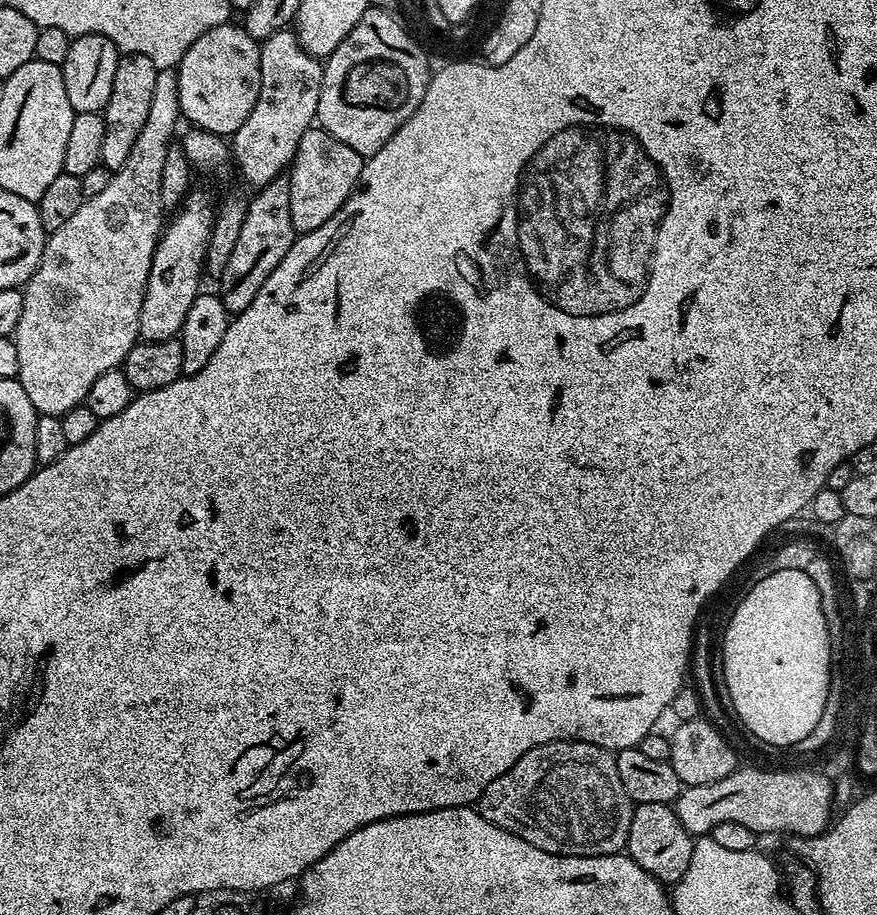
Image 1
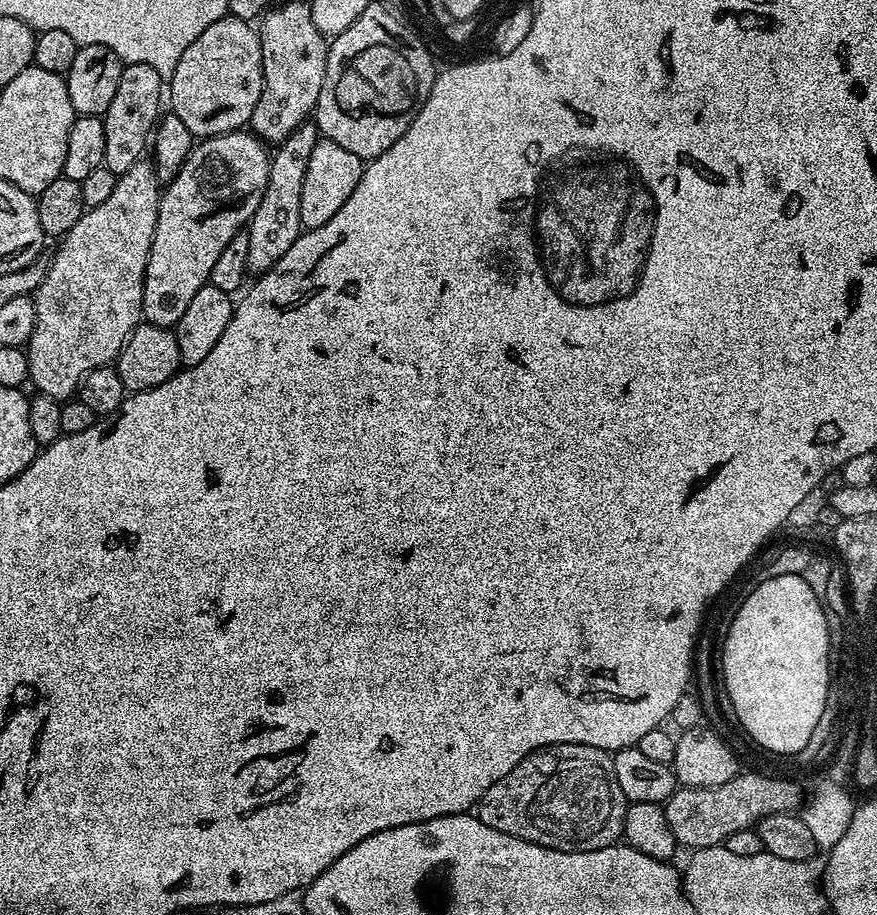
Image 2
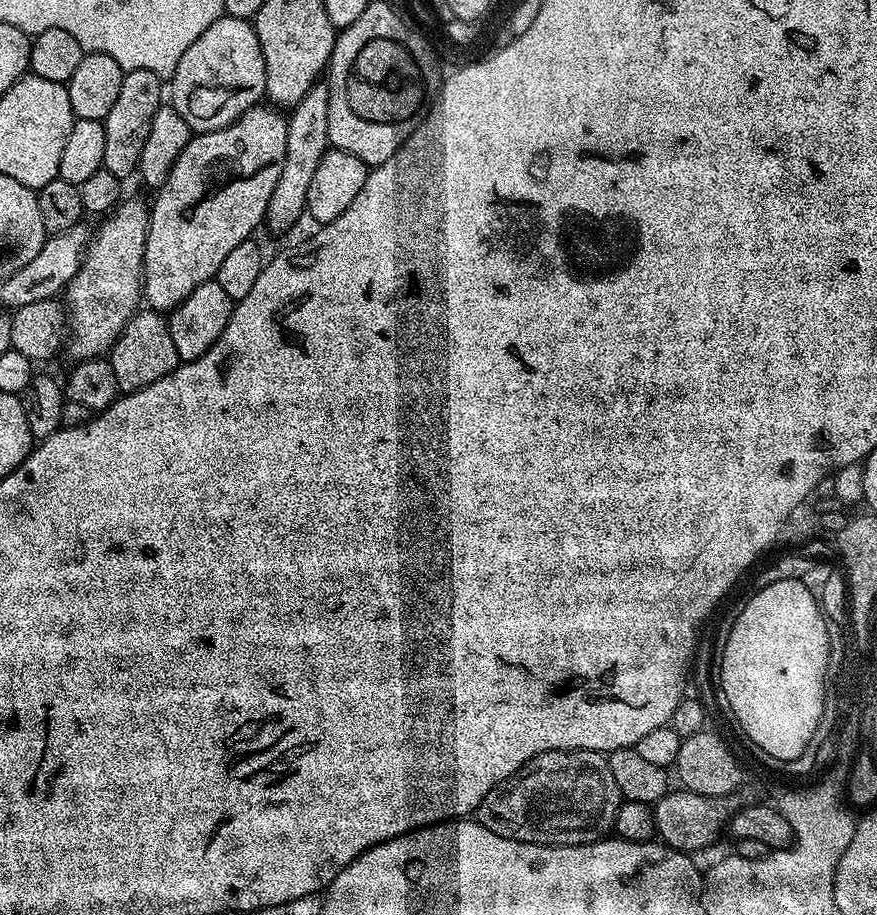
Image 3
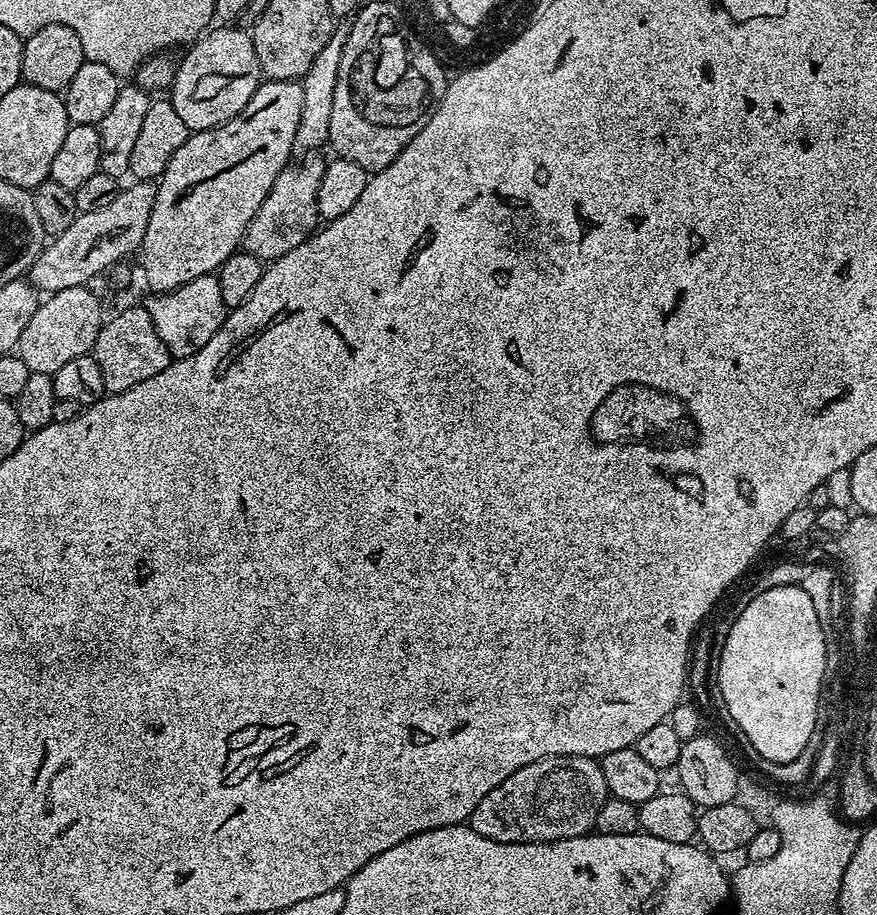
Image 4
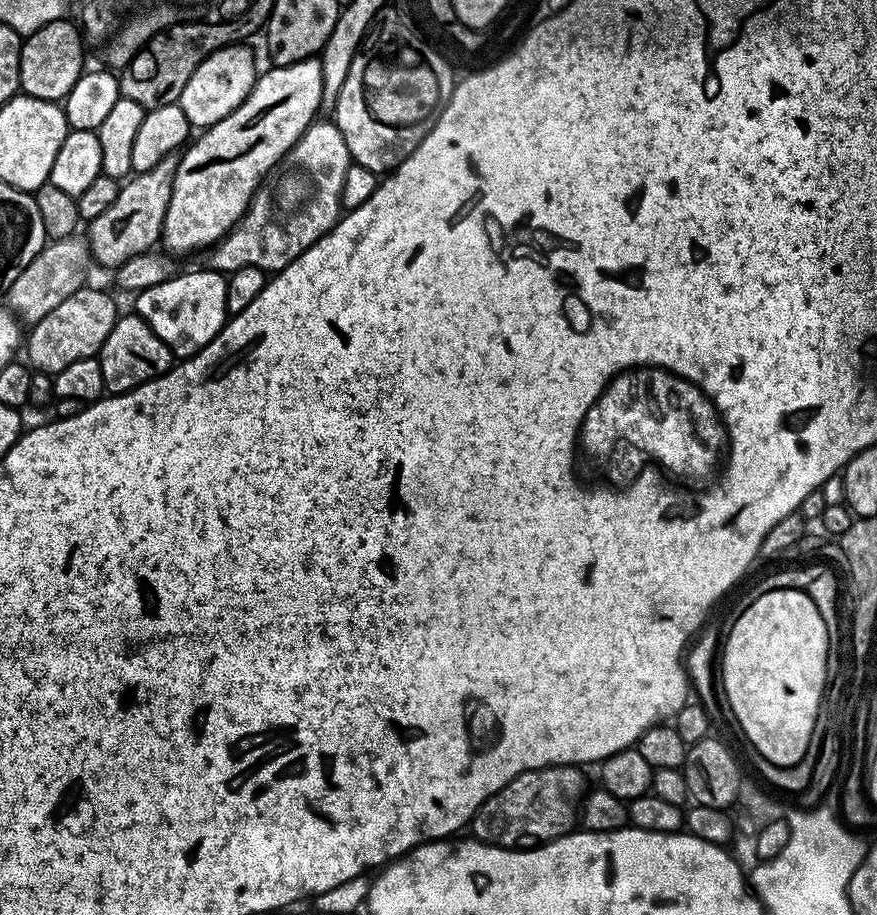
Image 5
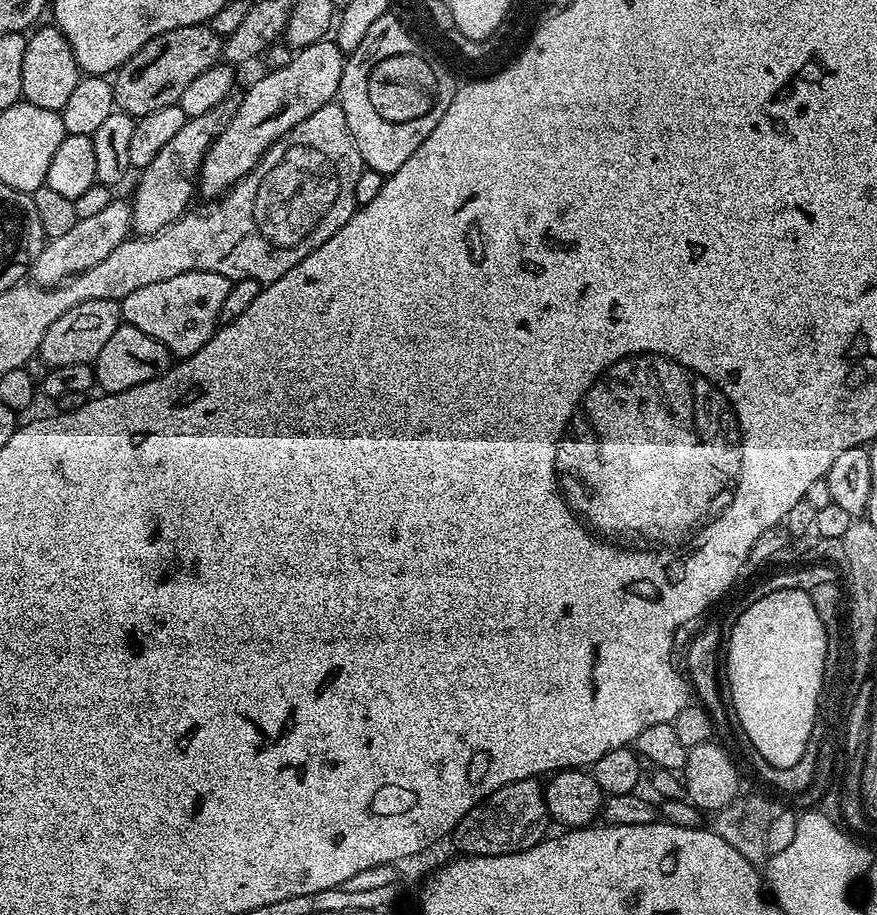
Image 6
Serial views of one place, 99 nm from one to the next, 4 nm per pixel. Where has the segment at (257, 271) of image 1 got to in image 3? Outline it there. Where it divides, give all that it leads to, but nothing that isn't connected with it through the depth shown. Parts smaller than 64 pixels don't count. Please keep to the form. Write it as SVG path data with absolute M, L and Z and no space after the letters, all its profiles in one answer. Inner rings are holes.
M318 82L306 90L302 102L298 102L287 113L288 129L286 130L286 158L282 162L282 174L274 186L274 194L270 194L268 209L264 215L266 228L272 232L288 232L305 215L308 203L306 194L310 190L310 178L314 178L314 170L318 162L330 150L330 94L328 85Z

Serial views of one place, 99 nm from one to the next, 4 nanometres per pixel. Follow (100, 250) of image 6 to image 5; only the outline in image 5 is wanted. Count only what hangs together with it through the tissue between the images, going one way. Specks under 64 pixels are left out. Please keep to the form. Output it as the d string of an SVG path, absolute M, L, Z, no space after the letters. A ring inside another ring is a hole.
M73 234L66 239L49 241L42 251L34 258L30 265L14 278L6 293L7 307L11 309L17 320L25 325L37 324L54 306L66 302L70 294L77 292L79 288L85 287L88 276L88 264L91 265L91 252L87 241L79 235Z

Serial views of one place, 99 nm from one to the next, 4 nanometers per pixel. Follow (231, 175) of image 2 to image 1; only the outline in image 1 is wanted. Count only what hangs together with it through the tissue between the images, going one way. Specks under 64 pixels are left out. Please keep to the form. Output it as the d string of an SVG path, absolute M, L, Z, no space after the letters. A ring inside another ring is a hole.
M189 191L184 203L175 209L176 217L167 221L160 233L160 241L154 250L154 262L150 266L150 278L146 282L146 294L142 298L140 315L140 340L171 340L179 337L182 322L190 314L190 305L200 295L200 276L205 275L204 255L210 242L212 223L217 205L212 204L208 192Z

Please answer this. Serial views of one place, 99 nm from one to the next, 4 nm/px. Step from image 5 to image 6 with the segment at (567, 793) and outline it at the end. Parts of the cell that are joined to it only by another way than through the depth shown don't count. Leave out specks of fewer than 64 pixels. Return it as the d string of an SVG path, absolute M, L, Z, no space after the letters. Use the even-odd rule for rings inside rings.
M539 779L519 780L502 786L490 794L462 822L458 822L454 839L465 856L505 856L525 852L545 839L544 832L550 825L550 817L544 801L544 789Z

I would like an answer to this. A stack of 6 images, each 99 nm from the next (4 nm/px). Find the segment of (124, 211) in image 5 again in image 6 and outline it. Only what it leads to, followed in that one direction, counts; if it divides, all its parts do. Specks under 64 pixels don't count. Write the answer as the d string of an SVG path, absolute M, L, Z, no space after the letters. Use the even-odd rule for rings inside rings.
M229 98L214 106L214 110L206 110L206 114L190 116L182 126L182 130L178 130L178 134L174 134L174 139L160 151L158 158L154 158L154 162L150 162L150 166L142 170L141 176L144 177L141 178L136 193L130 197L131 231L135 235L156 236L189 211L193 203L191 200L192 192L194 196L194 181L197 179L204 156L211 144L222 134L222 130L226 130L226 126L234 118L236 106L237 101Z

